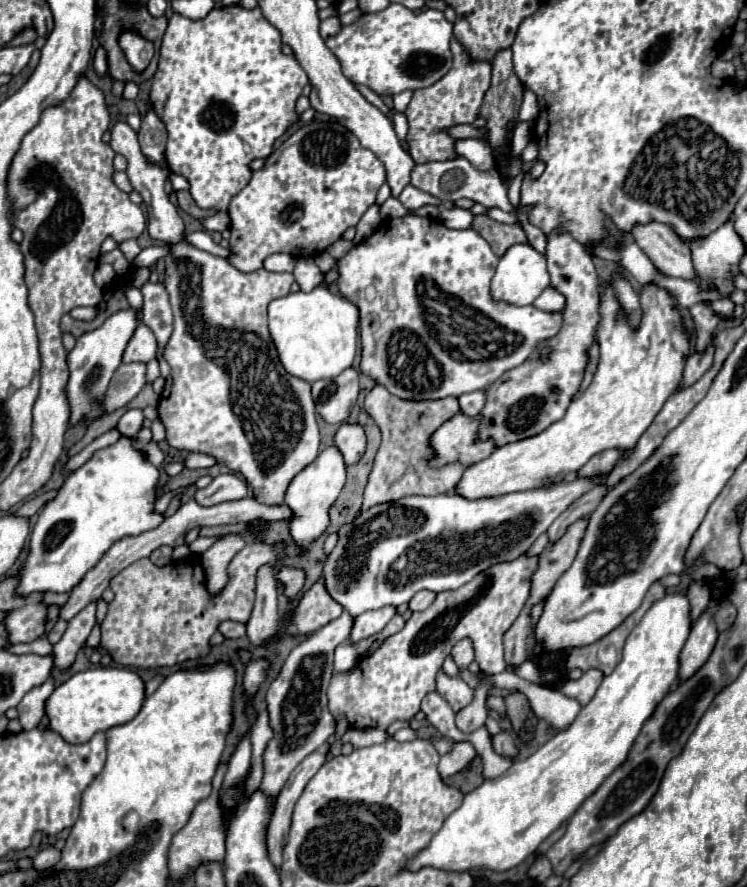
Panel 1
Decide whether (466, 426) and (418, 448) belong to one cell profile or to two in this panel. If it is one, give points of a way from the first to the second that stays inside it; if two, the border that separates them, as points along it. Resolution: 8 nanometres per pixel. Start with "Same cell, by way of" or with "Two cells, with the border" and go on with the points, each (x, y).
Two cells, with the border (461, 411), (452, 415), (451, 419), (444, 421), (429, 438), (429, 446), (432, 448), (433, 455), (427, 462), (433, 468), (442, 468), (449, 465)

